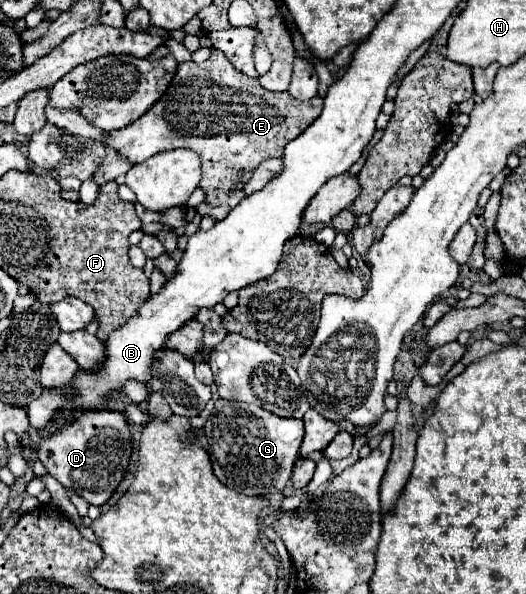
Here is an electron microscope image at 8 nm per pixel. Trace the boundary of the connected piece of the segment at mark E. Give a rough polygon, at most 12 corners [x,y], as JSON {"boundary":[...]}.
{"boundary":[[221,51],[179,63],[163,97],[105,145],[131,163],[195,151],[221,221],[257,163],[319,117]]}

